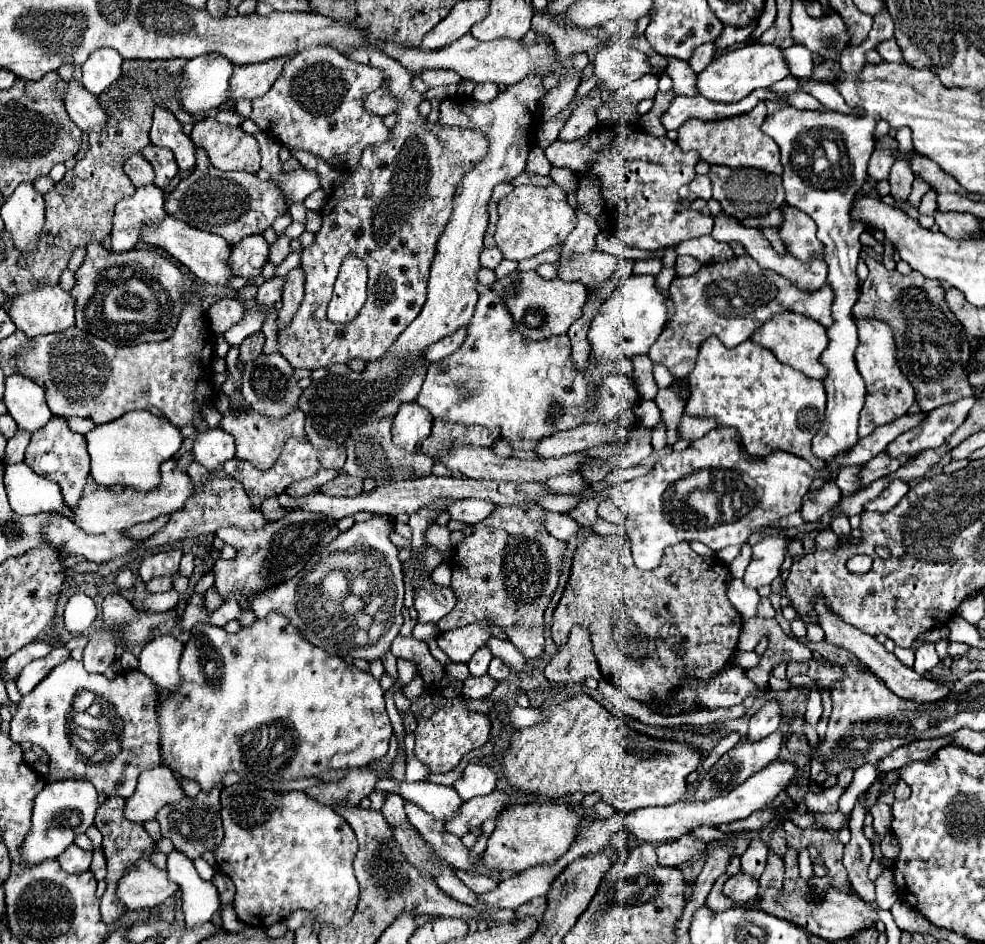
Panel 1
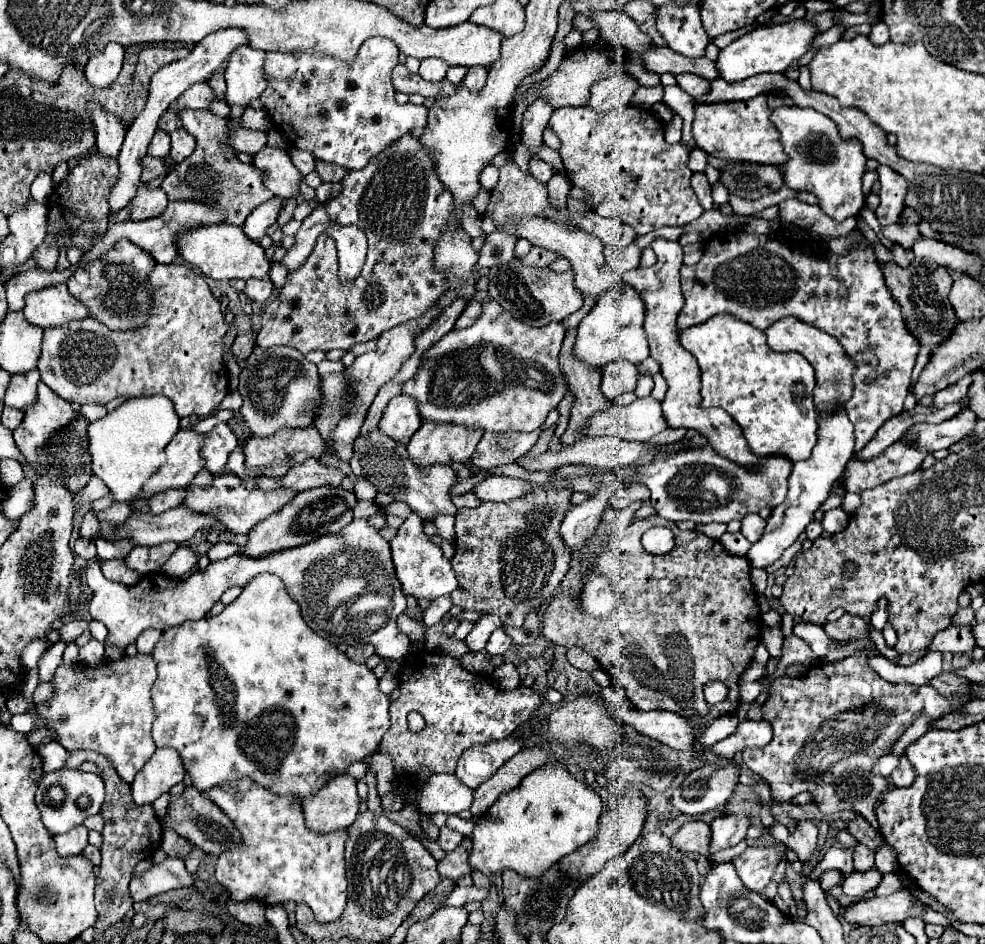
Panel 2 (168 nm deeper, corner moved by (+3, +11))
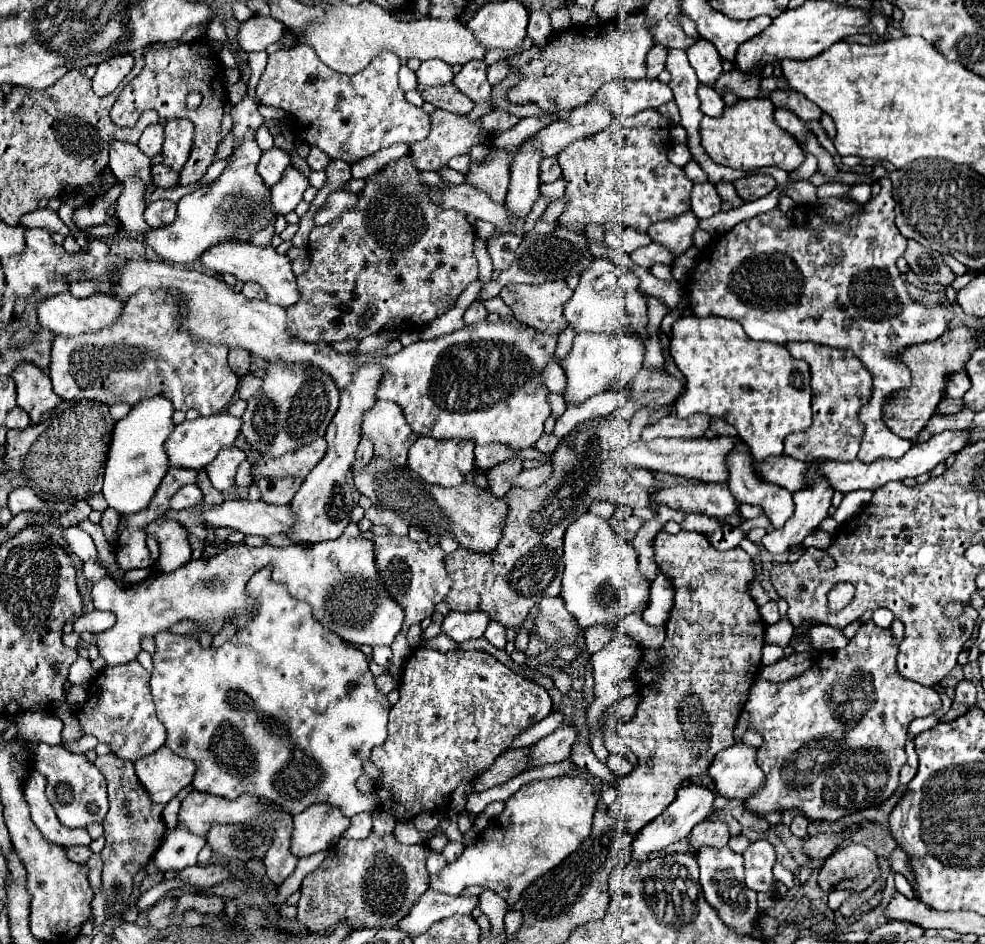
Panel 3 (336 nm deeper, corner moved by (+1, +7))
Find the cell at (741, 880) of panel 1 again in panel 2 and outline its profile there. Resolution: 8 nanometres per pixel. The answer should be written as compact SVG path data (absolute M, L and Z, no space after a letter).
M748 846L746 850L748 850L748 856L746 854L736 856L732 864L744 880L748 878L748 890L762 892L770 882L780 858L784 856L784 850L756 848L756 846Z

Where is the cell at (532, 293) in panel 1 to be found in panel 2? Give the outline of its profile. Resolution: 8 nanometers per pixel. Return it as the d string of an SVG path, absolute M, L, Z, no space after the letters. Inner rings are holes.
M512 260L504 266L490 268L488 274L490 296L506 308L512 316L522 320L526 326L542 328L550 322L562 322L566 316L582 308L582 294L574 286L574 272L552 272L550 268L532 268L524 266L518 260ZM536 302L536 304L534 304Z

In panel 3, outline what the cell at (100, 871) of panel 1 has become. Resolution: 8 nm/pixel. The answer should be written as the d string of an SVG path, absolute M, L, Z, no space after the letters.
M70 846L70 848L64 848L66 856L70 856L72 862L78 862L78 864L86 864L88 858L92 856L92 850L88 846Z

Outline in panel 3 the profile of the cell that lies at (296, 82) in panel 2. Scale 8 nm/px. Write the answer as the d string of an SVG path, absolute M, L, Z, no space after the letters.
M298 44L294 48L282 48L268 56L268 66L258 82L256 96L260 98L262 104L282 108L292 116L292 124L294 124L298 140L310 146L318 146L332 160L344 160L348 164L354 164L382 148L388 148L394 144L412 146L414 142L420 142L428 136L430 116L422 108L410 104L404 98L404 92L400 90L398 78L396 78L398 68L400 68L398 56L394 56L392 52L382 52L382 56L376 56L366 70L346 76L328 68L314 54L314 48L310 44Z

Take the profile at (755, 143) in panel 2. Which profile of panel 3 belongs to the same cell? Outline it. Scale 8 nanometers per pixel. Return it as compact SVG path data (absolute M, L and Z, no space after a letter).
M754 98L740 100L736 106L726 106L724 116L720 118L704 116L700 122L702 146L714 162L732 170L748 172L756 168L776 166L786 172L794 172L804 162L804 152L788 132L782 132L774 124L772 112L772 102L768 98Z

